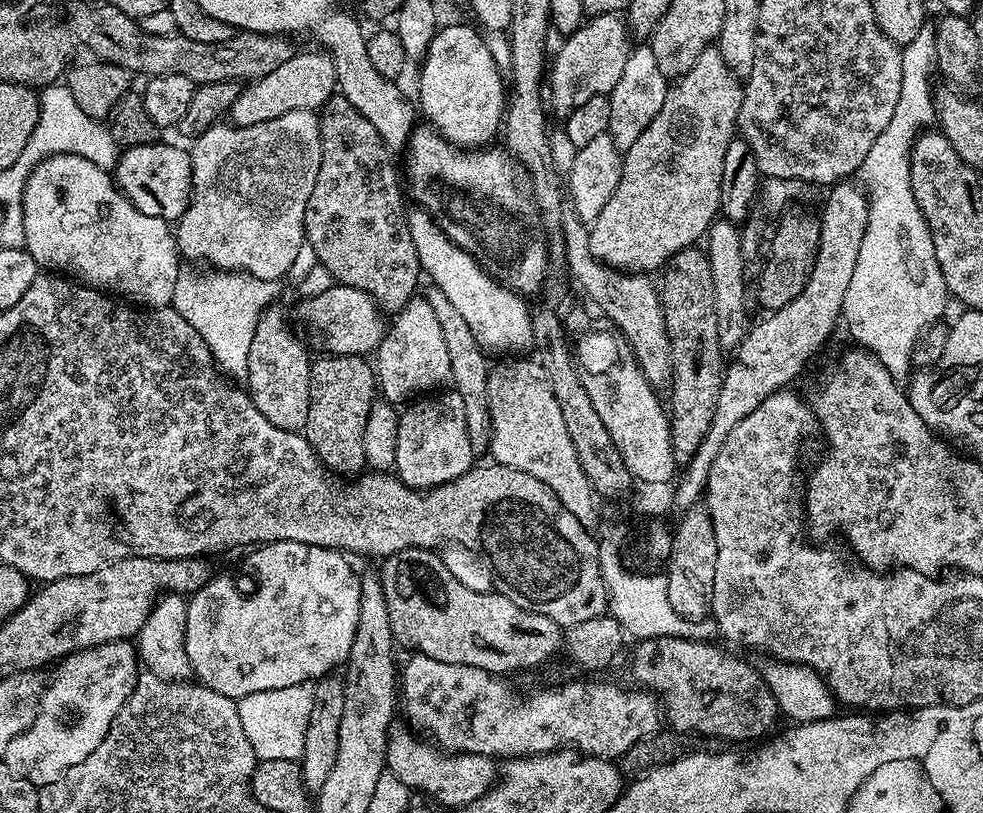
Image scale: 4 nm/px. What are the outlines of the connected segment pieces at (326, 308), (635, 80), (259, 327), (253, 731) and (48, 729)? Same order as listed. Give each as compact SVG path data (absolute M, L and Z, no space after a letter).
M330 284L326 290L302 301L298 314L317 329L316 336L328 347L325 349L338 356L367 357L375 353L388 329L383 313L370 296L345 284Z
M651 46L633 47L626 58L626 66L622 70L622 78L618 78L618 86L608 96L610 102L610 126L607 134L611 136L614 146L623 154L638 142L638 134L650 126L654 114L662 110L662 102L666 102L666 94L670 87L669 81L658 70L658 61L654 58Z
M268 307L256 324L254 338L250 341L246 391L254 406L258 406L258 410L262 410L274 426L287 432L300 432L310 410L310 370L313 361L308 360L303 342L292 333L283 310L276 307Z
M311 683L295 684L273 692L246 694L239 700L238 718L242 718L242 730L246 730L250 746L254 746L257 761L299 761L306 746L306 726L310 722L313 691Z
M131 639L95 644L72 652L55 665L56 677L45 683L40 697L40 713L10 746L2 762L14 774L43 786L58 782L70 766L94 754L98 742L106 738L118 710L130 698L138 675L138 648Z

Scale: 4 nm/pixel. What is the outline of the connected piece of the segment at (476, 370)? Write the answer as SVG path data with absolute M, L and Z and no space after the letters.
M435 286L429 287L426 299L430 302L430 310L434 310L434 318L438 318L438 322L442 325L442 335L446 340L452 371L451 387L458 394L462 394L462 402L466 402L466 430L470 434L472 447L476 450L487 449L491 434L491 416L487 402L489 357L484 349L478 346L474 334L470 334L470 326L466 326L466 318L462 318L462 313L452 305L450 298L446 298L446 294L442 294L442 290L438 290Z

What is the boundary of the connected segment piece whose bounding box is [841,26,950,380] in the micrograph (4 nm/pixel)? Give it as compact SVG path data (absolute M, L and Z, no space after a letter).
M926 26L902 51L902 94L898 94L898 106L894 110L894 118L890 118L890 126L882 134L878 134L878 142L870 146L870 154L862 162L858 173L859 183L867 193L869 221L858 249L858 260L854 274L851 275L850 286L846 289L845 301L842 302L842 320L849 324L848 332L857 345L876 356L886 370L895 378L905 379L912 368L912 352L917 339L927 328L941 319L944 307L950 304L948 287L942 278L942 270L938 266L938 258L934 258L934 242L930 238L930 230L926 226L926 218L922 210L918 210L918 202L914 202L914 190L910 186L910 162L912 147L921 132L931 129L937 123L934 87L932 88L932 72L937 71L935 31Z

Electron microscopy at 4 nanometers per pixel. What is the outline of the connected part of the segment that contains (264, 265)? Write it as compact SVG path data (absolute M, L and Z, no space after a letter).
M292 110L290 114L241 128L231 122L217 122L191 141L190 151L192 197L187 210L174 224L181 257L185 261L205 260L216 270L242 272L259 280L283 281L306 244L306 202L310 202L322 162L319 115L313 110Z

